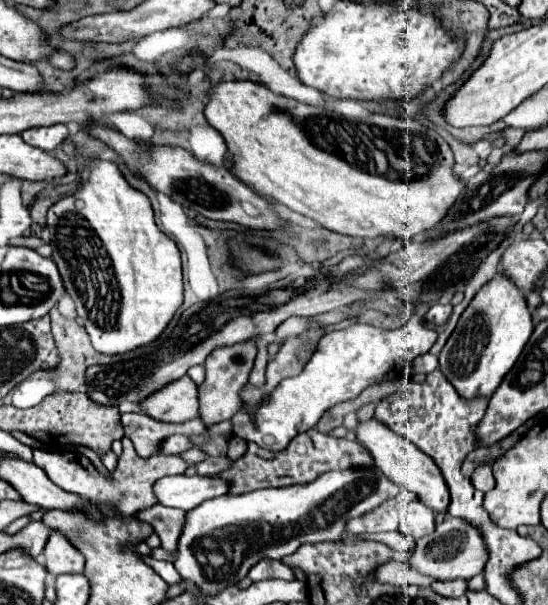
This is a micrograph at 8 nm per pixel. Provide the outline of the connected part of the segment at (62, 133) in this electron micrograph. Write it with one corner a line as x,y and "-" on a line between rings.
57,124
49,128
29,128
21,132
21,138
35,148
53,152
55,148
59,148
59,144
63,144
69,138
69,130
65,124

